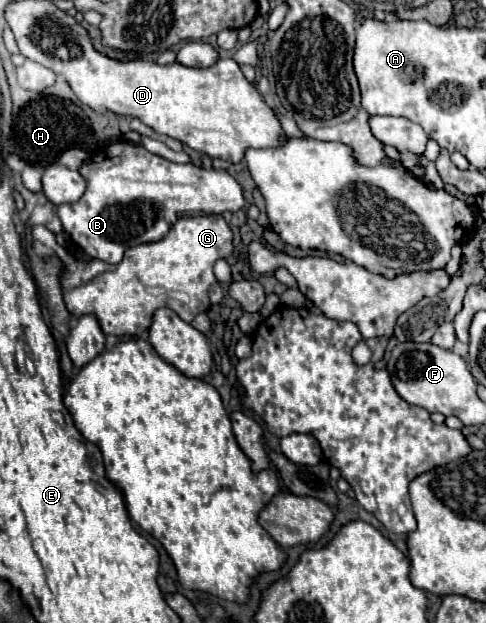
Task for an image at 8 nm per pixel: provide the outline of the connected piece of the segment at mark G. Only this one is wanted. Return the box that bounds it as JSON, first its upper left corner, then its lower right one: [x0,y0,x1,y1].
[32,215,232,335]

